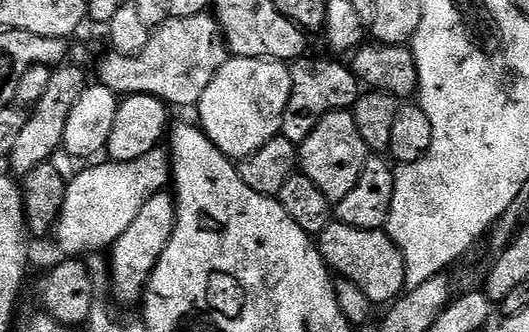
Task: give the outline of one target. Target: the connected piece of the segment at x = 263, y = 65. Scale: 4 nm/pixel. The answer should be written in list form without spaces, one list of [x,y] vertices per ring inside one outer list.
[[[229,57],[226,64],[222,64],[222,68],[218,68],[218,72],[214,76],[214,80],[210,80],[210,88],[206,88],[206,92],[202,92],[198,103],[198,111],[200,110],[200,119],[198,125],[208,139],[228,158],[239,160],[250,156],[254,152],[258,152],[258,148],[262,148],[262,144],[270,144],[270,140],[274,140],[280,134],[282,128],[282,116],[286,110],[286,100],[290,98],[290,69],[283,62],[275,62],[272,58],[237,58]]]

